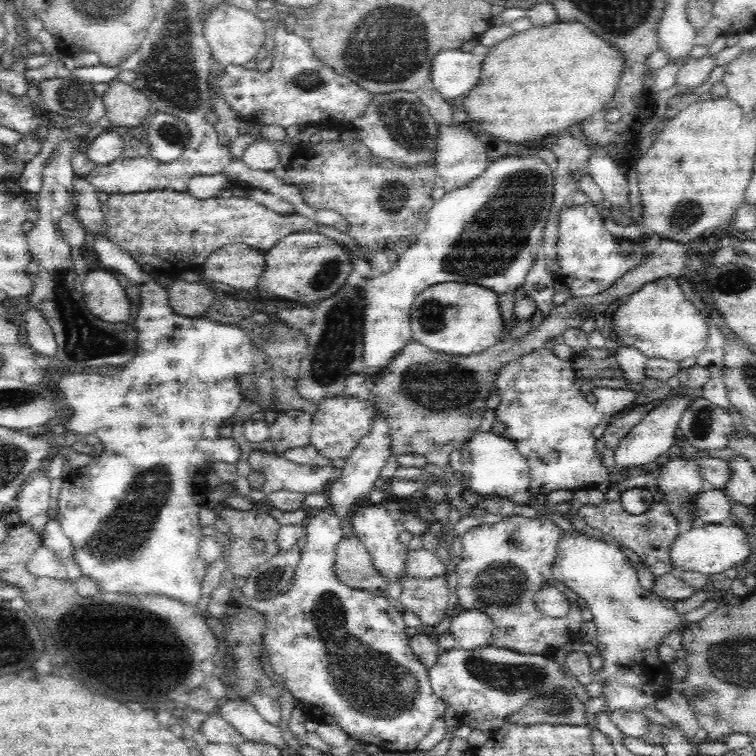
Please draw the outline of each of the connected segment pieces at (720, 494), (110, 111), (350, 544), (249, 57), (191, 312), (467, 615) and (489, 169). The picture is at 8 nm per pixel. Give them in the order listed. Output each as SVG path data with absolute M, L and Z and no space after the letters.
M707 488L694 500L694 513L707 524L730 523L735 519L732 512L733 503L723 490Z
M116 82L110 84L103 95L105 116L111 129L126 129L144 126L150 117L151 103L136 88Z
M356 534L336 544L334 576L344 586L358 588L378 598L390 597L388 588L391 582L376 569L372 557L364 544L356 538Z
M224 1L212 12L208 22L204 24L204 36L210 45L213 60L228 68L244 67L259 57L260 50L266 42L266 29L269 19L260 19L251 11L226 6Z
M176 278L167 288L167 299L176 314L198 317L204 314L214 302L214 292L210 286L187 282Z
M463 610L461 614L452 618L449 632L456 647L476 648L489 642L494 628L486 612Z
M508 154L508 156L498 156L494 162L487 164L487 167L476 177L473 178L468 184L459 186L460 188L454 188L445 196L433 204L432 208L428 211L425 229L422 234L416 237L414 244L410 244L407 250L402 253L394 270L390 270L386 274L382 274L378 277L372 276L370 279L366 279L366 286L364 287L364 297L366 297L366 308L364 308L364 363L366 363L366 371L352 373L346 377L344 392L350 396L354 396L358 399L370 398L371 376L384 364L388 362L388 359L397 351L401 346L404 346L412 339L411 331L411 318L410 309L417 294L420 294L428 286L439 282L461 282L461 283L474 283L484 288L493 290L496 294L513 294L523 286L528 272L532 270L532 266L536 264L536 258L542 251L547 251L545 242L545 230L546 224L548 224L548 218L550 218L550 212L552 212L552 205L554 202L554 190L555 190L555 177L553 176L553 170L546 164L546 162L540 158L537 154Z

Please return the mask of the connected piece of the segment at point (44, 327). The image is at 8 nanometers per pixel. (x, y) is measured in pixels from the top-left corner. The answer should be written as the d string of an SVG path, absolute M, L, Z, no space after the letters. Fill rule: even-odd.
M28 306L24 311L24 324L28 342L35 353L46 357L56 357L58 345L50 323L42 315L42 311L34 306Z

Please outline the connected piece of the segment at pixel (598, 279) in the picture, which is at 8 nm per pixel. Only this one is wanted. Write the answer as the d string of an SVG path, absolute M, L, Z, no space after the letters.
M589 203L584 206L562 206L558 213L555 256L557 257L557 279L570 288L576 298L592 298L610 288L626 274L642 256L636 243L636 253L628 258L620 252L617 237L605 227L604 222Z

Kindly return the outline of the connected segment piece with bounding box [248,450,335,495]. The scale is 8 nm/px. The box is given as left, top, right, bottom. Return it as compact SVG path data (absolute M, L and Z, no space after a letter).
M261 450L251 453L250 465L254 473L265 474L266 481L261 491L270 495L276 489L289 490L302 494L325 492L334 480L332 473L335 467L330 464L323 467L312 465L297 465L286 461L283 457L264 457Z

